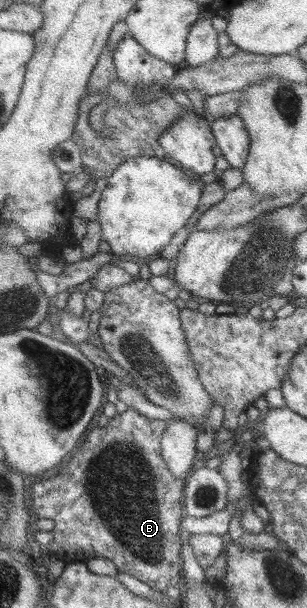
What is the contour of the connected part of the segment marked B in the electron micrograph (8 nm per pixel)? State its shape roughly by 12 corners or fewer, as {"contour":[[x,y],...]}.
{"contour":[[128,407],[26,490],[49,550],[181,588],[184,481]]}

